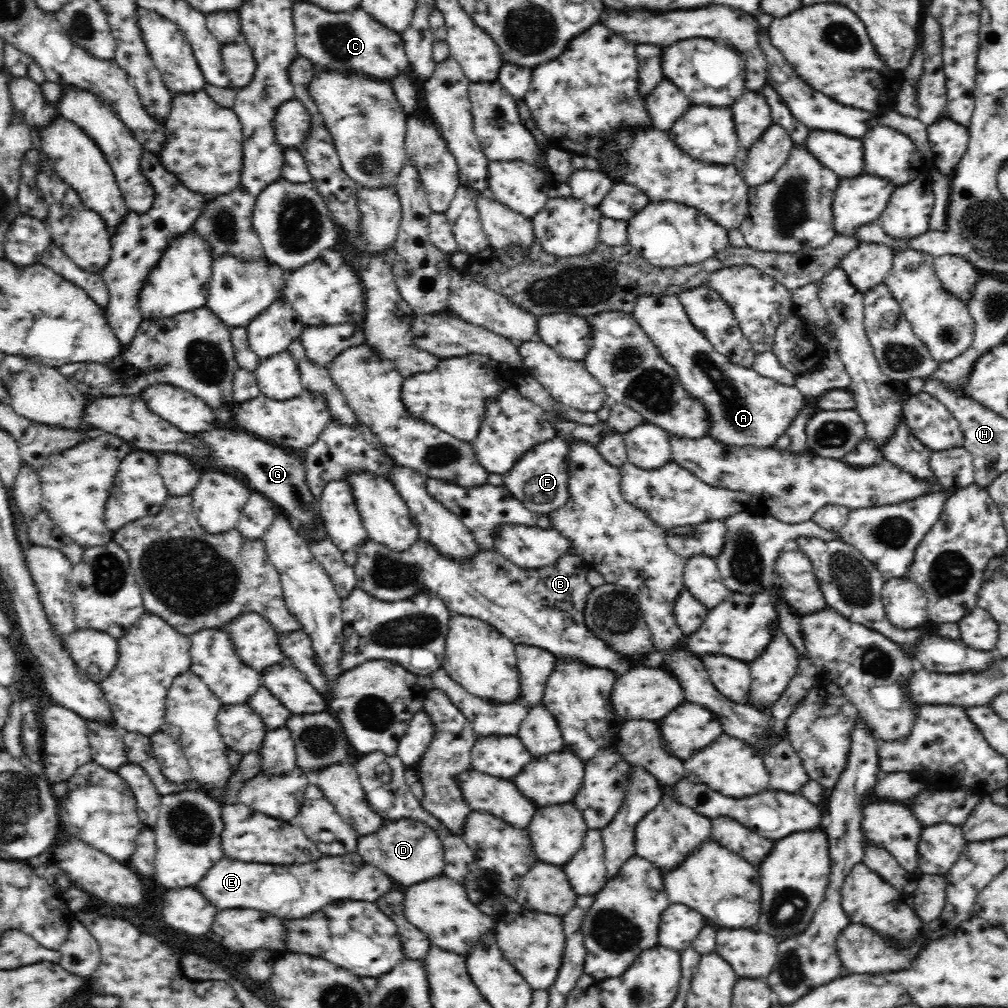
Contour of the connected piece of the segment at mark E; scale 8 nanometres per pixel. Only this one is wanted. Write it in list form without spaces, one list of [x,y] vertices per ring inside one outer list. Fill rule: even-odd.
[[[358,853],[342,856],[322,855],[316,862],[296,866],[270,866],[256,862],[236,862],[222,858],[206,878],[197,882],[196,890],[216,908],[254,908],[280,918],[304,918],[318,912],[334,900],[368,900],[374,902],[394,888],[390,876],[364,862]]]

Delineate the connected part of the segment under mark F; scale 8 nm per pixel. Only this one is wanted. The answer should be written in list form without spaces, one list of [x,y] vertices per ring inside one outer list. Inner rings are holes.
[[[556,436],[536,444],[519,457],[502,478],[510,494],[528,510],[548,515],[568,500],[568,443]]]

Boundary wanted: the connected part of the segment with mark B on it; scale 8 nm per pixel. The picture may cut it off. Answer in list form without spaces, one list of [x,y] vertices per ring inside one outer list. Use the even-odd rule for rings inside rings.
[[[368,538],[356,554],[358,559],[353,567],[356,584],[370,596],[395,601],[426,591],[438,595],[451,614],[483,620],[515,645],[544,649],[566,663],[600,667],[616,676],[640,666],[671,671],[663,656],[657,665],[649,665],[646,659],[651,651],[642,658],[629,658],[592,634],[583,613],[587,596],[593,589],[586,578],[592,567],[574,552],[566,552],[556,562],[534,569],[516,566],[494,547],[492,550],[479,547],[466,560],[452,560],[421,538],[400,552]]]

